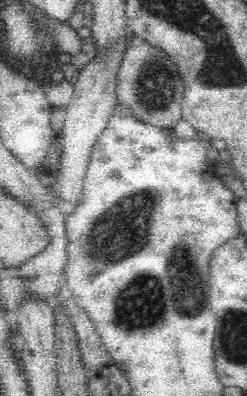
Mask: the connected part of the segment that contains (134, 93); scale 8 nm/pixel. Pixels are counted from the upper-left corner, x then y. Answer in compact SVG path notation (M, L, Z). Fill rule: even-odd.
M135 35L127 41L126 53L117 71L116 98L122 106L130 108L133 117L159 129L173 130L182 119L184 85L176 63L164 51L151 47Z

